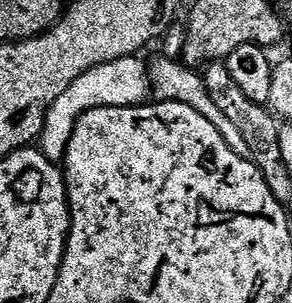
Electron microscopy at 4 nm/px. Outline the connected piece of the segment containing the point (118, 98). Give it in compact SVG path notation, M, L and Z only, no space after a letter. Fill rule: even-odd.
M121 57L96 68L91 68L75 80L63 95L48 110L44 130L39 139L39 148L52 162L60 163L70 142L75 124L88 110L97 107L129 107L144 105L150 95L150 69L148 63L140 57Z

